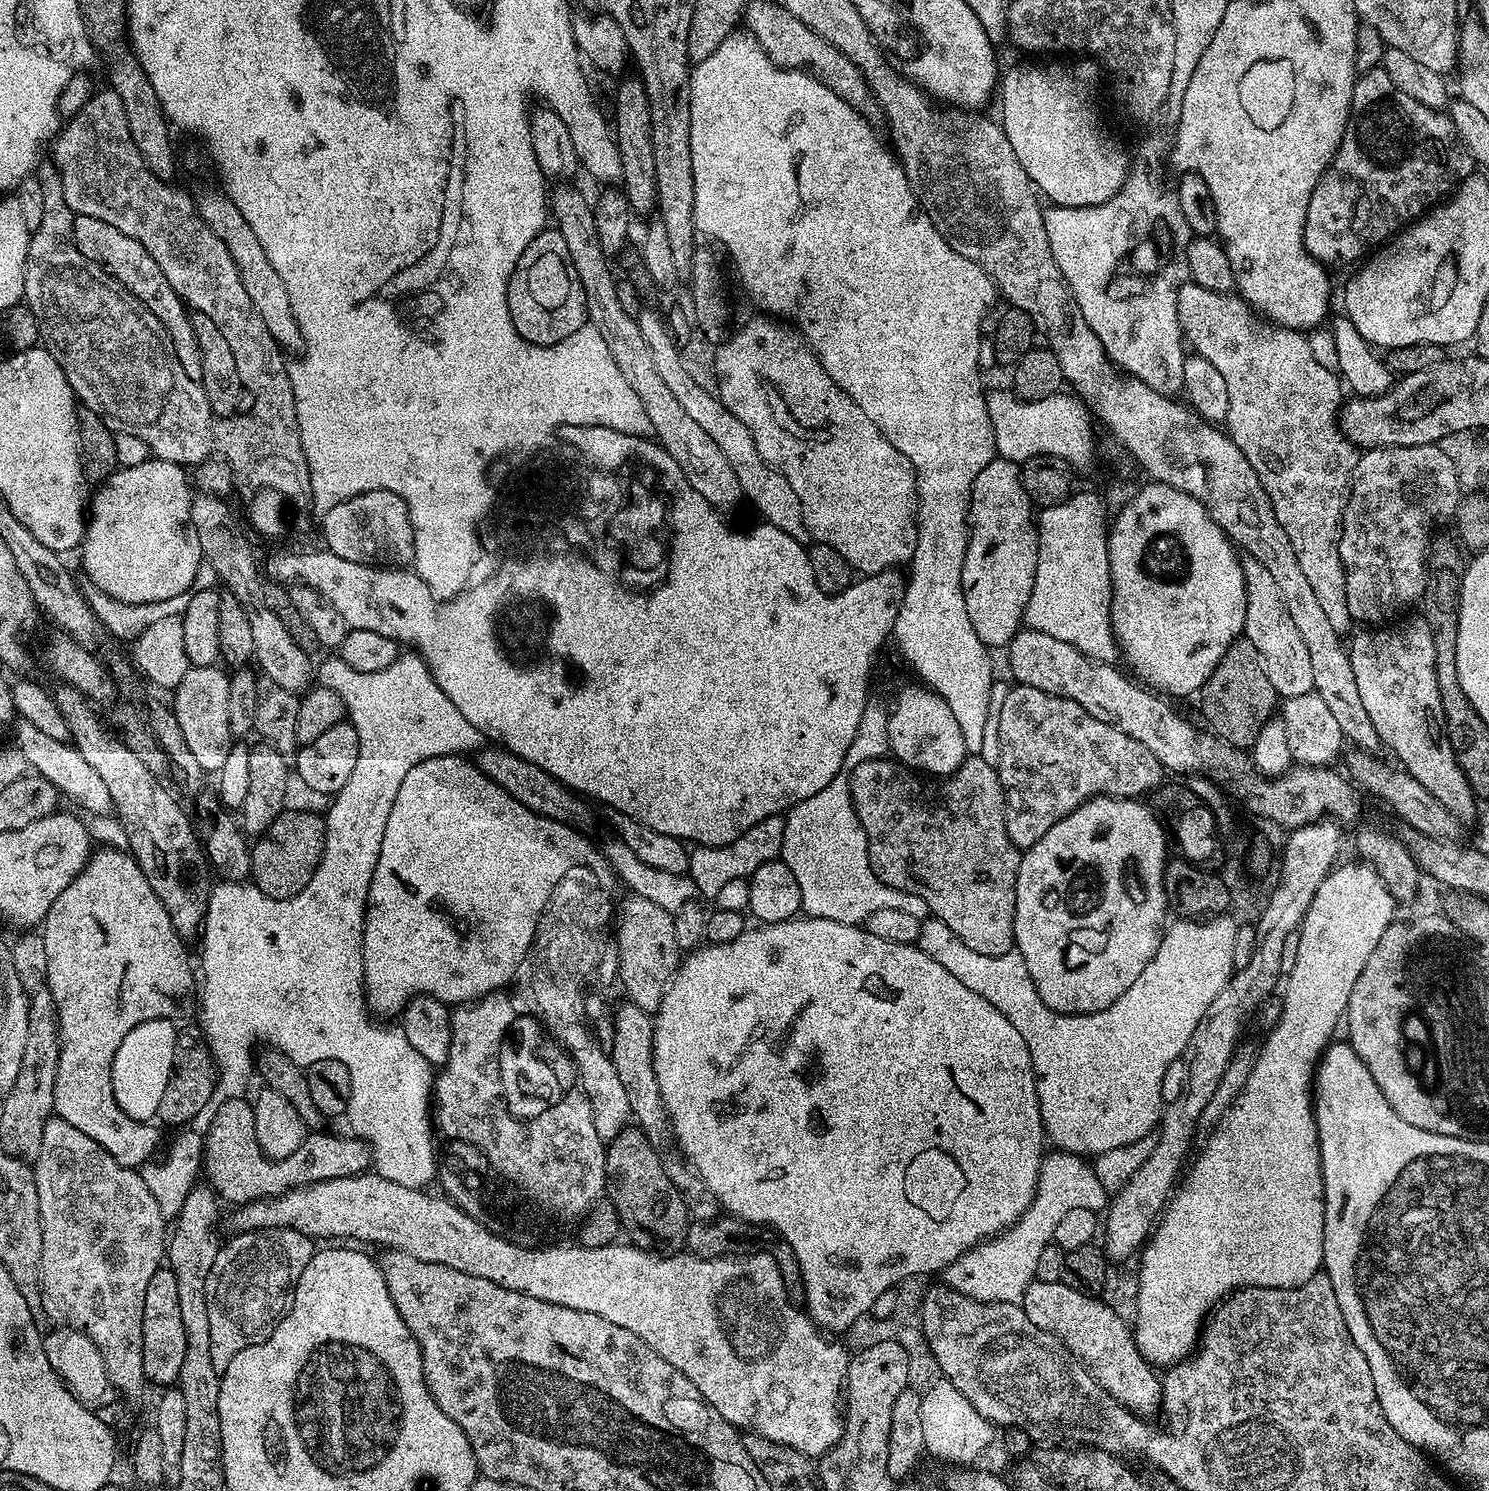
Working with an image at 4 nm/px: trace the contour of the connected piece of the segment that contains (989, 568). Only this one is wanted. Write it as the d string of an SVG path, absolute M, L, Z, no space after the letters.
M991 460L974 478L972 501L968 504L968 545L962 562L962 598L966 602L966 614L970 614L970 626L984 644L985 649L1007 649L1021 631L1026 620L1030 594L1034 590L1034 574L1038 566L1038 524L1034 519L1032 499L1020 481L1021 465L1012 460Z

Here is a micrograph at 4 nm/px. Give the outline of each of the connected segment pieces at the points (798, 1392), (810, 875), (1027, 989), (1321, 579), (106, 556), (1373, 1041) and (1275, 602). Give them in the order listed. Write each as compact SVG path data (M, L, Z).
M369 1170L359 1176L330 1178L326 1182L308 1184L305 1188L291 1188L288 1192L283 1192L281 1196L270 1196L267 1200L255 1200L249 1204L241 1204L237 1211L240 1213L236 1216L235 1231L237 1233L262 1232L266 1228L293 1228L302 1234L315 1238L317 1241L324 1240L320 1242L360 1242L356 1240L365 1240L368 1244L381 1244L381 1249L384 1250L405 1252L422 1262L434 1262L447 1268L460 1270L462 1274L474 1274L478 1278L494 1282L499 1288L505 1288L511 1292L521 1292L530 1298L538 1298L542 1302L554 1302L558 1306L570 1306L570 1310L586 1310L586 1314L598 1314L598 1318L606 1318L606 1322L614 1322L614 1326L622 1326L622 1330L630 1330L630 1334L638 1334L638 1338L642 1338L642 1342L646 1342L646 1346L650 1346L650 1350L654 1350L659 1356L666 1358L666 1362L670 1362L670 1366L674 1366L674 1370L686 1374L686 1378L690 1382L694 1382L694 1386L700 1391L700 1397L714 1410L718 1410L718 1414L722 1414L722 1418L733 1424L737 1430L761 1436L782 1446L790 1446L809 1458L823 1456L840 1441L842 1389L845 1387L848 1374L849 1353L839 1339L829 1338L822 1334L821 1329L816 1327L816 1323L813 1322L807 1311L801 1310L797 1305L789 1302L784 1289L784 1279L778 1270L776 1259L769 1252L740 1250L735 1254L723 1256L694 1256L691 1254L676 1256L680 1254L653 1254L643 1248L637 1248L631 1242L617 1242L601 1248L561 1246L557 1252L532 1252L527 1246L519 1242L513 1242L502 1236L493 1236L473 1216L468 1215L461 1205L451 1199L448 1201L443 1200L440 1196L431 1196L430 1193L431 1191L411 1188L410 1186L398 1186L398 1182L390 1182L390 1178L382 1178L376 1175L375 1171Z
M841 770L830 782L830 786L826 786L826 790L818 790L818 794L788 809L784 816L784 833L779 859L783 860L786 866L790 866L790 874L794 874L798 882L801 909L809 917L817 916L843 924L859 925L874 910L902 910L906 914L914 914L914 918L921 921L929 915L926 902L922 902L922 898L886 886L874 874L872 863L868 860L866 834L852 808L852 795L848 792L847 771Z
M1225 914L1202 920L1173 919L1173 924L1171 921L1160 937L1160 945L1154 958L1146 962L1146 970L1138 974L1130 990L1126 990L1126 994L1122 994L1104 1010L1084 1014L1066 1014L1050 1010L1050 1006L1042 1002L1020 952L1013 950L1001 956L978 954L978 950L970 950L966 942L953 936L946 922L928 918L921 923L916 939L918 947L930 954L930 958L934 958L938 966L950 970L950 974L954 974L954 978L958 978L962 986L974 990L974 994L982 994L982 998L986 998L990 1006L1002 1010L1002 1014L1010 1018L1014 1030L1022 1034L1022 1042L1026 1042L1026 1050L1030 1050L1044 1135L1051 1147L1053 1144L1064 1151L1049 1151L1041 1159L1034 1198L1027 1210L1009 1228L982 1241L981 1244L975 1244L949 1268L944 1269L942 1280L949 1288L982 1302L1020 1304L1025 1289L1036 1275L1038 1254L1046 1245L1052 1243L1054 1226L1058 1226L1059 1219L1070 1210L1090 1210L1100 1214L1107 1209L1110 1203L1109 1193L1099 1180L1093 1165L1080 1156L1095 1158L1104 1154L1106 1150L1127 1146L1159 1125L1164 1075L1175 1060L1179 1061L1183 1057L1186 1042L1190 1042L1194 1026L1198 1026L1202 1014L1206 1014L1206 1006L1210 1006L1214 994L1218 994L1218 990L1222 990L1222 986L1226 986L1226 982L1232 977L1234 934L1238 924L1230 917L1231 915Z
M1189 282L1180 287L1180 292L1176 296L1176 305L1178 306L1180 330L1184 333L1185 341L1190 345L1191 351L1197 356L1206 358L1206 362L1211 362L1222 373L1222 378L1226 382L1226 390L1230 397L1230 410L1226 421L1229 438L1234 442L1234 446L1238 446L1238 450L1242 450L1242 454L1246 454L1246 462L1250 462L1250 466L1254 466L1254 474L1258 474L1258 482L1262 482L1262 490L1266 490L1274 514L1278 518L1282 530L1286 530L1286 538L1290 538L1290 546L1294 546L1294 555L1298 558L1298 566L1302 566L1302 575L1310 581L1310 587L1314 590L1314 595L1318 598L1318 603L1322 606L1322 611L1326 614L1330 626L1338 633L1347 633L1347 628L1353 627L1354 621L1350 614L1350 594L1346 590L1344 567L1340 561L1340 527L1344 521L1348 489L1352 487L1352 471L1360 460L1361 453L1355 444L1351 444L1340 433L1338 413L1342 407L1342 395L1340 396L1342 384L1337 373L1333 369L1322 366L1314 359L1314 354L1310 350L1310 342L1303 331L1273 326L1271 323L1265 322L1240 299L1239 295L1206 290L1206 286L1198 286Z
M150 458L146 462L142 462L142 466L132 466L130 468L117 467L109 480L104 481L95 489L96 497L90 500L90 515L86 520L84 530L84 543L78 549L80 555L80 564L84 567L87 583L98 586L98 590L102 590L106 594L110 594L110 598L118 598L118 602L130 602L131 604L145 604L146 602L166 602L166 598L174 598L174 594L182 594L190 588L194 582L195 575L198 574L198 566L204 560L202 554L202 546L198 542L198 534L192 525L192 497L193 489L190 486L190 476L187 476L185 469L179 464L170 462L169 460L158 460Z
M1393 922L1382 930L1382 938L1378 938L1378 946L1374 946L1374 951L1370 958L1366 958L1366 966L1362 966L1362 974L1358 974L1358 982L1354 982L1354 990L1350 990L1350 1002L1346 1013L1346 1028L1348 1024L1347 1043L1352 1045L1356 1051L1356 1056L1370 1070L1370 1078L1382 1090L1382 1098L1390 1102L1394 1114L1402 1118L1402 1122L1410 1122L1410 1126L1418 1126L1418 1130L1430 1131L1432 1128L1440 1128L1440 1122L1430 1122L1428 1118L1428 1096L1416 1088L1416 1080L1404 1072L1404 1060L1400 1060L1400 1001L1403 999L1403 992L1400 992L1400 960L1404 958L1404 948L1408 948L1408 928L1400 928Z
M1245 555L1240 565L1246 582L1246 616L1243 635L1258 650L1260 661L1263 662L1266 670L1266 678L1270 678L1270 686L1274 686L1277 697L1280 698L1313 691L1314 674L1310 671L1310 654L1278 594L1278 586L1274 583L1274 578L1267 572L1266 566L1262 566L1262 562L1258 562L1252 556Z

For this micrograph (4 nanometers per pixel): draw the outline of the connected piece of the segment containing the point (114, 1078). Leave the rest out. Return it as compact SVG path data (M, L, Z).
M148 1019L126 1034L111 1063L111 1088L115 1107L135 1121L149 1123L157 1117L158 1105L172 1077L178 1028L168 1019Z

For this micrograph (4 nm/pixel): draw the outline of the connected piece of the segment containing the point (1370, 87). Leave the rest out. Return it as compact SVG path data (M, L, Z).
M1382 67L1372 68L1357 75L1342 142L1336 157L1328 163L1328 169L1310 194L1304 223L1304 249L1325 266L1355 265L1369 250L1383 245L1405 226L1425 215L1437 201L1459 188L1460 183L1473 172L1470 154L1458 138L1451 118L1443 111L1427 108L1402 93Z

